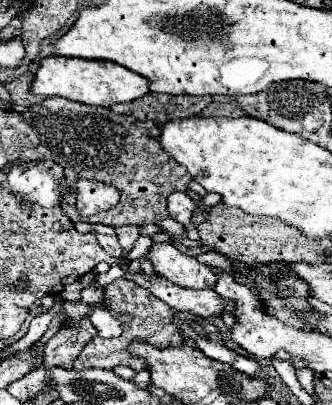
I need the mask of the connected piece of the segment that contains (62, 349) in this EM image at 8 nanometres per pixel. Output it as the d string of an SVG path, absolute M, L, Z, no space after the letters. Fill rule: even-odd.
M82 318L80 322L72 322L58 330L56 336L52 336L44 348L44 368L50 366L64 366L72 368L72 362L76 356L82 352L84 344L92 338L98 336L96 326L90 322L90 318Z

